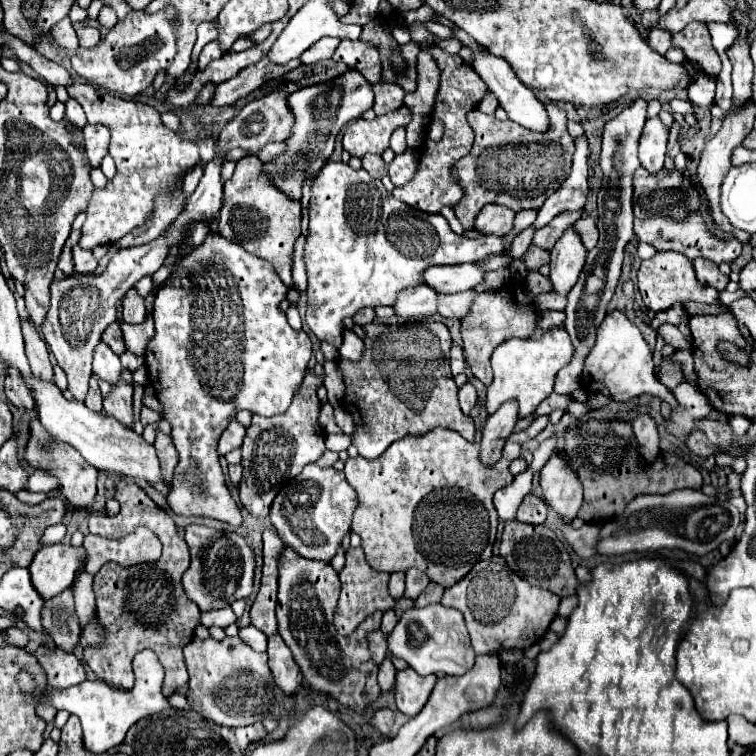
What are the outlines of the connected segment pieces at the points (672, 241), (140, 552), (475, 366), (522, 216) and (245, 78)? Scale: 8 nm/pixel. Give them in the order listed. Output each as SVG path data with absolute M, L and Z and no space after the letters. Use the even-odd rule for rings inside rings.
M697 213L687 215L683 221L671 219L671 217L653 217L653 219L645 219L645 221L635 221L635 235L653 245L657 251L677 251L683 253L687 259L709 259L713 263L721 263L721 261L733 261L739 253L741 253L741 243L733 237L729 241L721 241L717 237L713 237L705 225L705 221L701 217L697 217Z
M139 527L120 540L109 540L89 533L85 535L83 547L87 551L85 571L89 575L95 575L107 561L129 567L139 563L153 563L161 557L161 541L147 527Z
M501 287L501 289L495 289L495 291L479 293L473 299L465 319L461 321L463 355L469 363L471 373L483 385L489 385L491 379L493 379L489 361L491 361L495 347L505 343L507 339L513 339L513 337L529 339L529 337L533 337L535 329L537 329L537 307L533 305L527 291L503 291L503 287Z
M527 209L527 211L519 211L517 215L515 215L515 225L513 225L513 229L509 231L509 235L505 235L505 239L503 239L503 245L505 245L505 255L509 253L509 247L511 247L511 243L513 243L513 239L515 239L515 235L517 233L521 233L523 229L527 229L531 223L533 223L533 217L537 215L537 211L533 211L533 209Z
M263 57L259 63L255 65L247 65L239 71L239 75L215 85L213 89L213 97L209 101L209 105L213 107L223 107L223 105L233 105L237 99L247 97L249 93L253 93L255 89L261 89L263 85L267 85L271 79L285 75L287 71L295 69L299 65L299 59L289 61L287 65L269 65L269 59Z

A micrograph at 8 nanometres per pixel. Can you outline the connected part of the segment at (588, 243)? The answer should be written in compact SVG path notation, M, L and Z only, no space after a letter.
M583 217L573 227L577 227L577 233L581 233L581 239L583 239L583 245L587 247L587 251L591 251L597 245L597 235L599 235L595 219L593 217Z

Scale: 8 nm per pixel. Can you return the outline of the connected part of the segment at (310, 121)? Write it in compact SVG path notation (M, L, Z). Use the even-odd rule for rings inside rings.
M349 69L337 79L331 79L327 83L303 87L287 97L289 111L295 119L291 127L291 137L285 141L287 149L285 153L269 163L263 163L263 173L277 185L277 189L293 201L301 201L303 195L303 181L309 177L315 177L321 167L329 161L333 153L333 143L341 127L353 119L359 119L367 109L373 105L373 91L371 83L363 79L359 71Z

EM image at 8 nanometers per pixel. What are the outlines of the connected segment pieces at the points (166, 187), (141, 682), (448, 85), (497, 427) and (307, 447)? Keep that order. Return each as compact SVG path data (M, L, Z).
M79 81L67 85L65 89L69 97L73 97L83 107L89 123L103 123L111 131L109 155L117 165L115 179L103 189L95 189L93 197L89 199L87 221L81 229L79 245L83 249L93 249L97 245L109 245L119 237L125 237L133 227L143 225L143 221L153 211L155 197L159 193L171 191L175 177L199 163L199 147L195 139L207 137L207 129L193 117L179 115L181 129L179 133L173 133L161 123L159 111L151 105L127 101Z
M141 651L132 661L133 671L137 672L137 679L133 689L117 689L103 681L85 681L75 687L67 689L53 689L45 687L45 693L41 699L47 699L55 709L65 709L81 719L83 733L85 733L85 747L93 753L103 753L111 747L117 747L123 739L127 729L137 723L141 717L149 717L153 713L161 713L161 709L169 707L167 699L161 693L163 683L163 669L157 661L153 651Z
M433 47L431 53L437 59L437 65L441 69L441 87L437 93L437 103L431 113L431 119L441 119L445 123L447 131L441 141L437 141L437 143L427 141L423 145L423 149L419 153L419 169L415 173L413 181L409 181L403 187L393 189L393 197L415 209L421 209L425 213L439 213L441 207L445 207L445 205L453 207L461 197L461 187L457 185L457 181L453 181L451 167L453 167L453 161L465 157L472 148L475 135L472 128L467 127L467 113L479 105L479 101L483 99L483 95L489 89L487 89L485 81L481 81L481 77L475 73L475 69L471 65L467 65L459 55L449 55L449 53L441 51L439 47Z
M509 401L501 405L493 415L489 415L485 427L483 427L483 439L481 439L481 463L495 465L501 459L501 451L509 435L513 433L513 427L517 423L517 403Z
M309 371L305 375L301 391L297 391L285 415L275 415L275 417L253 415L241 445L243 477L239 483L241 503L253 517L267 517L269 507L275 495L279 493L281 483L297 477L305 465L315 463L323 455L325 433L317 423L319 409L321 409L321 403L317 399L319 385L323 385L323 375L315 375L313 371Z

